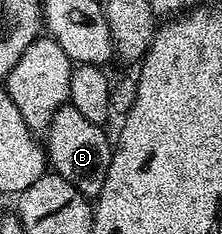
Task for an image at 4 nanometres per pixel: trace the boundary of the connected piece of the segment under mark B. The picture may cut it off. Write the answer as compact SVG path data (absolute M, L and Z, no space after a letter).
M67 104L55 112L44 136L44 146L51 169L89 198L100 195L112 161L112 142L104 131L106 130L101 125L87 121L78 110Z

